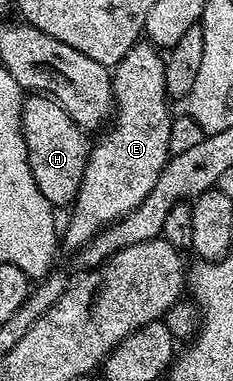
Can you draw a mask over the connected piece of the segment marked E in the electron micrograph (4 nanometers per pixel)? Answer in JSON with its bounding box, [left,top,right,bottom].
[63,41,173,252]

